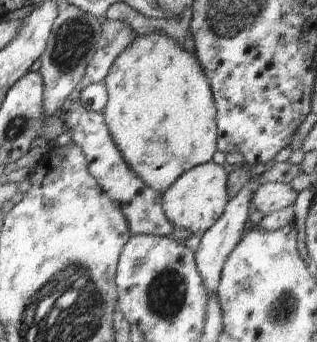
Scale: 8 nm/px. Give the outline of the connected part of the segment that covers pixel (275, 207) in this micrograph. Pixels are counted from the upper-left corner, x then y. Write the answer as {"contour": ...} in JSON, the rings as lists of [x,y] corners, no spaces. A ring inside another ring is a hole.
{"contour":[[[268,182],[253,186],[252,203],[256,209],[268,215],[292,206],[298,193],[290,184]]]}

